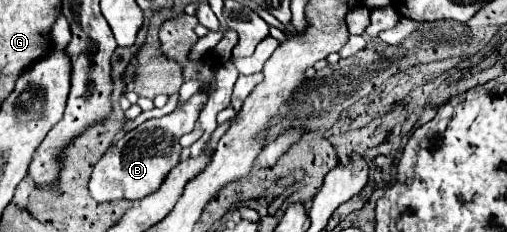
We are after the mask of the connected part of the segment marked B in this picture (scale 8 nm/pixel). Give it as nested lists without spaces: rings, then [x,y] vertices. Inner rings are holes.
[[[197,92],[183,108],[155,120],[147,120],[139,124],[135,130],[123,134],[109,150],[107,154],[95,164],[91,180],[89,180],[89,192],[95,200],[107,202],[107,200],[143,200],[145,196],[159,190],[165,176],[173,166],[179,162],[179,138],[195,128],[199,110],[207,102],[207,96],[203,92]]]

